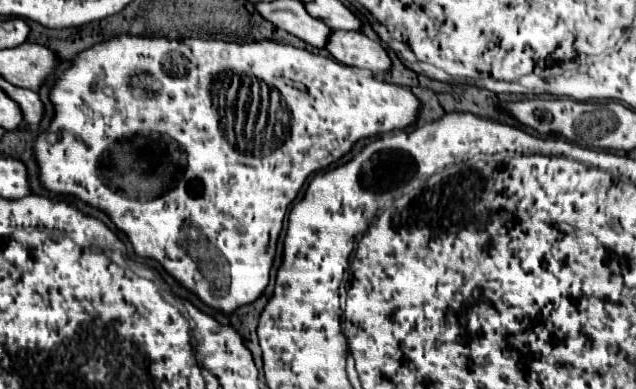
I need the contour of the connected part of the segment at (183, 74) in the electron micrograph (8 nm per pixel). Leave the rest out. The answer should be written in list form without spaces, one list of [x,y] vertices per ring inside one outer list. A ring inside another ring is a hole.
[[[119,36],[109,42],[95,44],[93,48],[81,52],[75,58],[73,66],[67,72],[63,72],[59,76],[59,80],[55,82],[55,86],[51,88],[51,100],[55,104],[55,118],[53,118],[51,126],[47,128],[47,132],[43,132],[35,144],[35,154],[37,154],[37,162],[41,168],[41,180],[43,180],[45,188],[51,192],[57,192],[57,194],[77,196],[91,206],[95,202],[95,208],[105,210],[109,214],[109,218],[113,220],[113,224],[129,236],[137,256],[153,258],[153,260],[161,262],[163,268],[171,276],[175,276],[183,286],[193,290],[205,304],[219,308],[223,312],[233,312],[237,306],[253,302],[265,290],[265,286],[269,282],[269,270],[273,264],[273,256],[275,256],[277,236],[283,228],[283,218],[285,218],[287,206],[293,202],[293,198],[301,190],[307,176],[313,174],[315,170],[321,170],[321,168],[329,166],[331,162],[339,160],[339,156],[349,152],[351,146],[361,138],[377,136],[377,134],[389,132],[393,128],[409,126],[417,118],[417,110],[419,110],[419,100],[409,90],[399,88],[389,82],[383,82],[383,80],[377,80],[371,72],[349,68],[349,66],[339,64],[331,58],[323,58],[323,56],[317,56],[317,54],[311,54],[307,50],[293,48],[287,44],[253,42],[253,44],[239,46],[239,44],[219,42],[219,40],[197,40],[197,38],[167,40],[167,38],[141,38],[141,36]],[[137,132],[167,134],[171,140],[177,142],[173,146],[173,162],[175,162],[173,164],[173,178],[175,180],[173,178],[163,180],[163,192],[155,192],[151,198],[145,198],[147,194],[137,194],[137,198],[129,198],[127,194],[119,194],[119,192],[111,190],[109,186],[103,184],[103,178],[99,178],[99,158],[105,154],[105,150],[113,142],[117,142],[119,138],[129,138]],[[175,166],[183,166],[181,176],[175,176]],[[161,198],[165,200],[165,208],[159,208]],[[147,202],[153,202],[153,208],[149,208]]]

